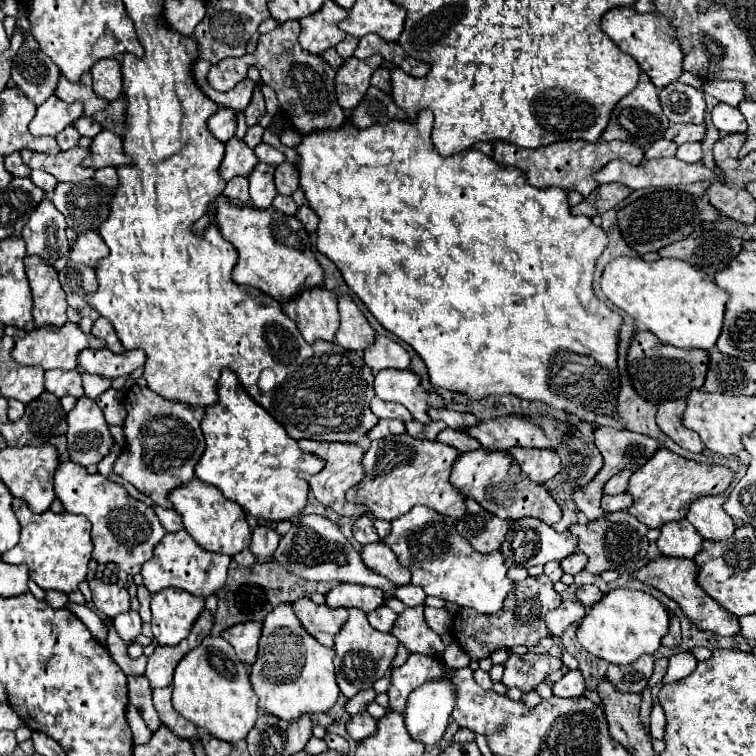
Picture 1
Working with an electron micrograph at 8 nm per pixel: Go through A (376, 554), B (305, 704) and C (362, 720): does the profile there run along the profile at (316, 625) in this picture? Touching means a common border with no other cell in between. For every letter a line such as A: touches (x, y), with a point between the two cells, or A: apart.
A: apart
B: touches (307, 630)
C: apart

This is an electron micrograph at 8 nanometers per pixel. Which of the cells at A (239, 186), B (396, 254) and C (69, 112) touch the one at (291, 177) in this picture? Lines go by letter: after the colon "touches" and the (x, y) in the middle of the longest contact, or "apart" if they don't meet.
A: apart
B: touches (298, 175)
C: apart

